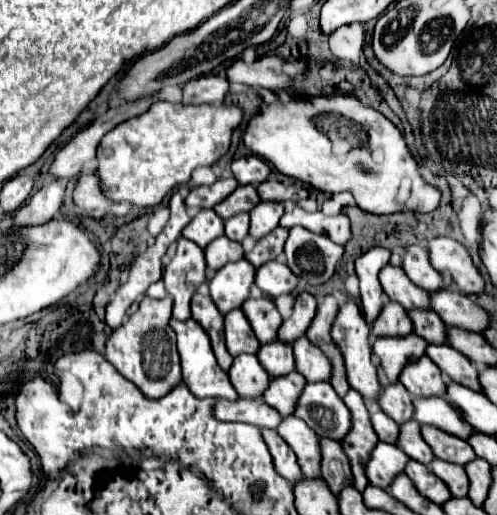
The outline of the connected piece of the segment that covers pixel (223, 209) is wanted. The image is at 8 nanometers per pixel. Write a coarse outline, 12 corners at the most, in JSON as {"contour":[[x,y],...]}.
{"contour":[[239,186],[213,210],[223,220],[261,200],[255,186]]}

